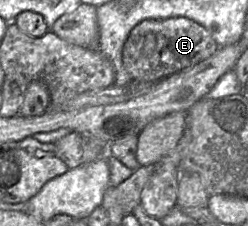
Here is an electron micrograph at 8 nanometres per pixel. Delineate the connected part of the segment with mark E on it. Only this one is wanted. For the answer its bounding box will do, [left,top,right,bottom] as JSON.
[122,17,219,82]

